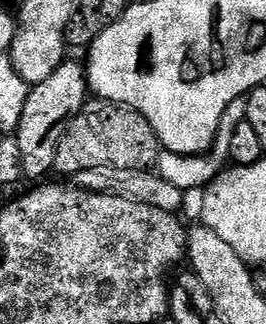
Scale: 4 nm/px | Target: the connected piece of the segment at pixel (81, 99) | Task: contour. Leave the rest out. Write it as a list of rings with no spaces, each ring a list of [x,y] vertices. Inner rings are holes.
[[[73,58],[63,60],[59,68],[52,70],[50,77],[44,78],[44,82],[29,89],[16,131],[24,162],[24,177],[27,181],[38,182],[46,178],[41,176],[51,175],[54,172],[60,138],[64,138],[68,126],[76,118],[76,114],[80,114],[87,99],[88,81],[85,67],[81,63],[77,64]]]

